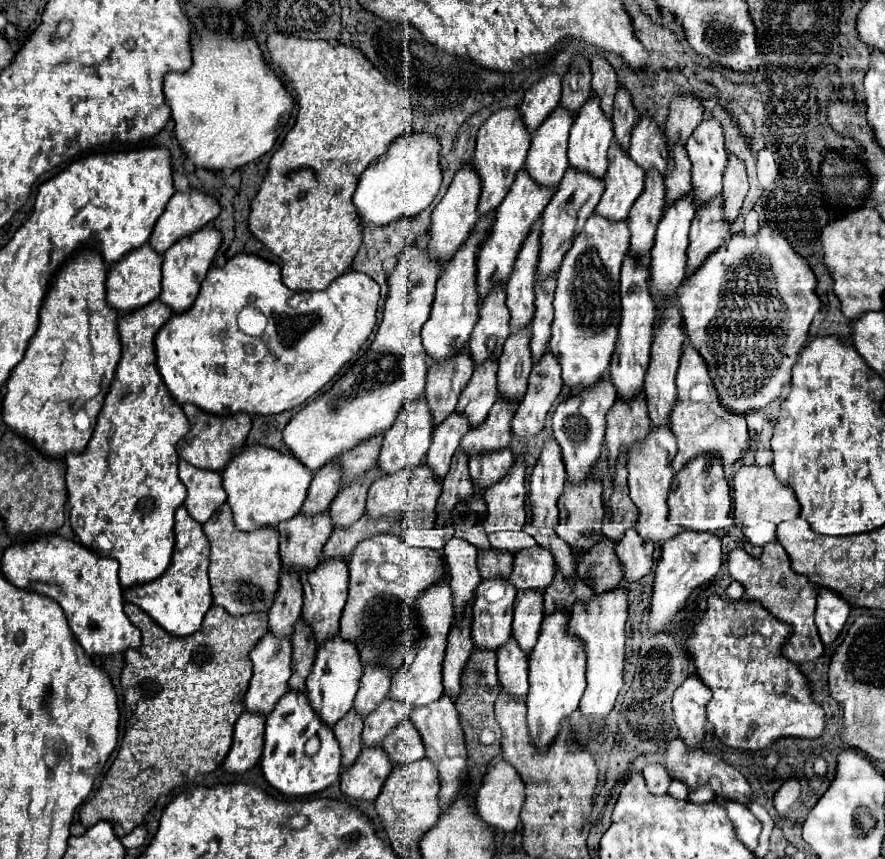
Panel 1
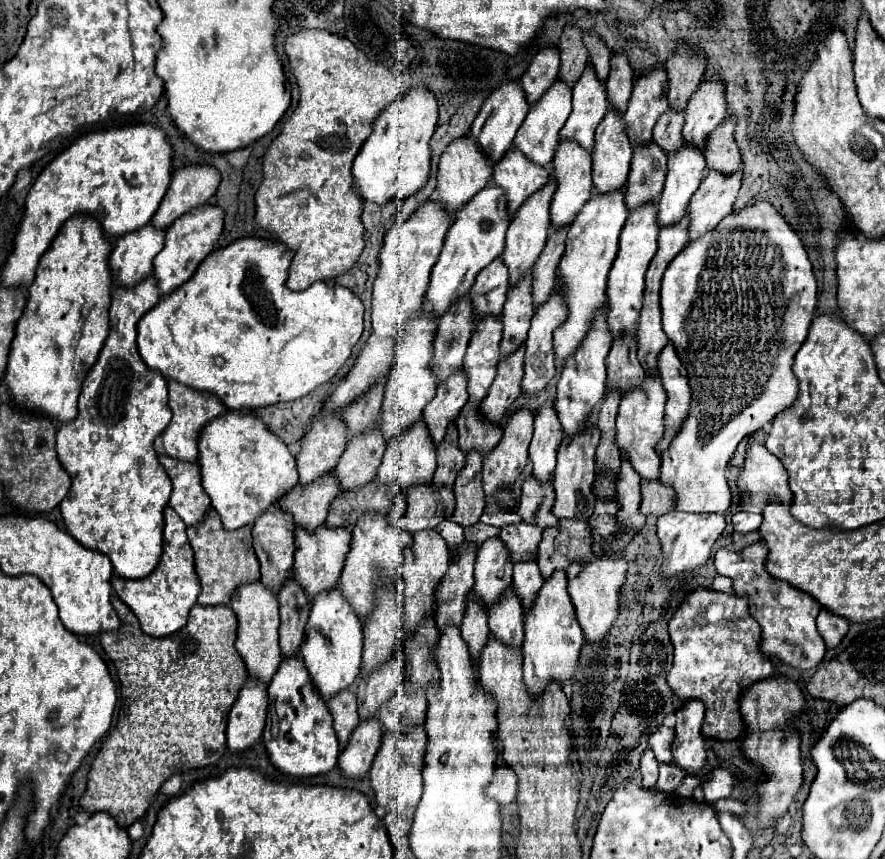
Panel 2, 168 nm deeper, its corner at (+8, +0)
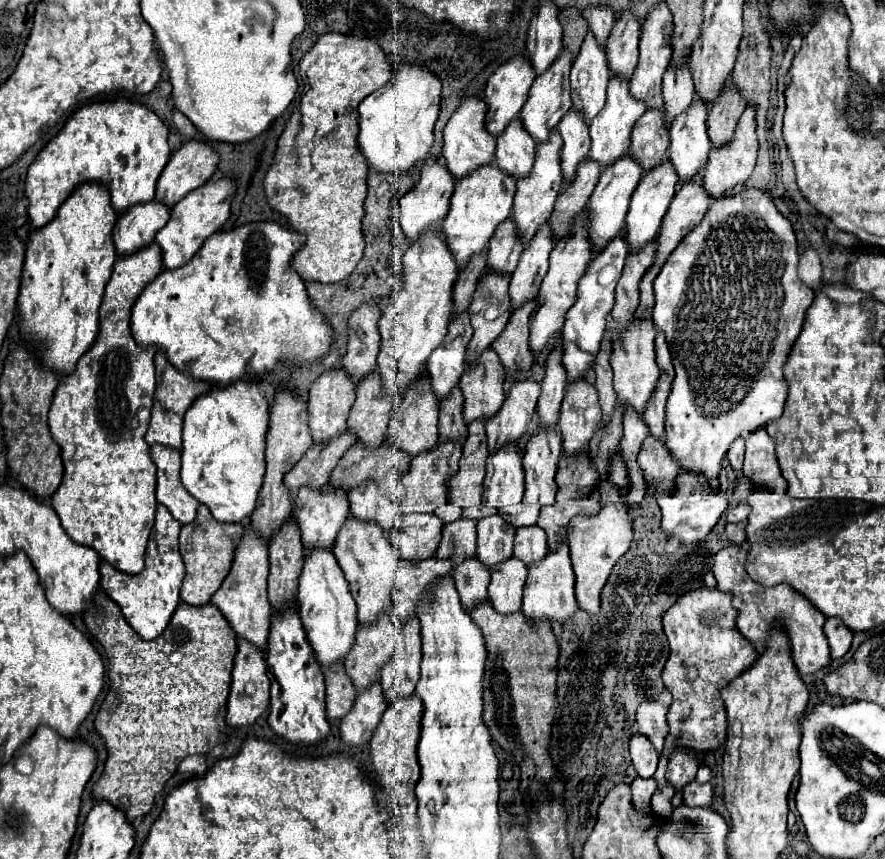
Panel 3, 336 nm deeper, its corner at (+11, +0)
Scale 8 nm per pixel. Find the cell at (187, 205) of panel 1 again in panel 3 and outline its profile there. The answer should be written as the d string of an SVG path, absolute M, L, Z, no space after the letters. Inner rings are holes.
M186 142L172 154L156 184L156 202L172 208L188 192L204 186L218 166L218 154L204 142Z

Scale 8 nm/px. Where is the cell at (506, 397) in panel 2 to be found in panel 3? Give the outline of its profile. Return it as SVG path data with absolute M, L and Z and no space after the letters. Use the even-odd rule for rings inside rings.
M534 300L518 308L516 314L510 316L508 326L498 336L492 350L498 354L500 364L504 366L506 374L514 374L518 370L516 362L524 362L524 370L530 370L532 356L528 356L528 316L534 310Z

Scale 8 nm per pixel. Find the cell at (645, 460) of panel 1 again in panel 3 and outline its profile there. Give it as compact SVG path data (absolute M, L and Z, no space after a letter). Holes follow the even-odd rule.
M634 320L632 328L628 328L618 342L612 346L612 370L614 370L614 390L618 394L618 400L624 408L632 406L640 416L646 410L648 400L652 398L656 384L660 380L660 368L654 362L654 338L656 338L656 328L652 320Z

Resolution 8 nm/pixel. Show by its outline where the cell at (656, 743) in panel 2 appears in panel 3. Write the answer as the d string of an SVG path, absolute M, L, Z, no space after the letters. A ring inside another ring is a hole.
M642 702L636 714L638 732L646 736L652 746L662 756L664 750L664 738L668 736L668 722L666 722L666 708L660 702Z

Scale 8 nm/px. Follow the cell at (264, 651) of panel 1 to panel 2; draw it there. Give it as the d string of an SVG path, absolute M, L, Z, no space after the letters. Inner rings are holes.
M261 580L257 582L249 582L249 584L241 584L239 590L233 592L229 606L233 608L235 616L237 616L237 652L241 654L241 658L247 664L249 676L257 676L261 682L269 684L269 680L273 678L273 674L277 672L283 654L279 648L279 608L277 608L277 596L271 594L271 590L261 584Z

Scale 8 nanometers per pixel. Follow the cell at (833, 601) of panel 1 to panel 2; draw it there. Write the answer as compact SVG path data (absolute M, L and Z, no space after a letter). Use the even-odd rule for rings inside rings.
M823 608L817 616L817 628L819 628L827 648L837 648L849 630L849 620L839 618L839 616L835 616Z

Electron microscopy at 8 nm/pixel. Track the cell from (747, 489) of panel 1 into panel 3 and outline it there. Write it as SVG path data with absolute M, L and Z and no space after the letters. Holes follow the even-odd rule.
M764 430L750 434L750 438L746 440L744 476L760 488L768 488L778 494L786 492L786 480L782 478L782 472L778 466L774 442Z

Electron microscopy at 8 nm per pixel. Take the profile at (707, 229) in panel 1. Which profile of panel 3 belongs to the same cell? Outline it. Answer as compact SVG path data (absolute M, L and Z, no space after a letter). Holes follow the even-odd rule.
M746 108L738 120L734 142L710 152L708 164L704 166L704 180L702 180L704 184L702 186L706 188L706 192L712 200L718 200L726 192L732 192L736 188L736 184L744 184L748 180L748 176L752 174L754 164L756 164L756 150L758 150L758 138L754 134L754 126L756 126L754 124L754 108Z

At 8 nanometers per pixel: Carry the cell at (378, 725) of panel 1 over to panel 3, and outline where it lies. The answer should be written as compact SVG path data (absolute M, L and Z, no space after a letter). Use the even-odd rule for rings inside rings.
M384 616L376 628L358 626L352 656L344 660L346 674L352 678L358 692L364 692L380 680L382 668L396 654L396 636L398 628L392 624L390 616Z

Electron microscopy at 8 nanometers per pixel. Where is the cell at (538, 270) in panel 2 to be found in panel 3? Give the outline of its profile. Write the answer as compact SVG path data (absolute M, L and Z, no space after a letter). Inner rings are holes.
M584 160L584 164L580 164L580 172L576 174L576 182L572 182L572 188L566 188L558 194L554 212L548 220L552 234L570 232L576 218L582 214L584 204L588 202L588 196L592 194L592 188L596 186L598 178L600 178L600 168L596 168L592 160Z

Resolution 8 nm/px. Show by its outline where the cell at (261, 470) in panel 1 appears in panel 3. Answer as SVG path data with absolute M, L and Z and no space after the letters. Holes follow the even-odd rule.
M236 384L228 388L212 388L200 396L184 416L184 446L182 446L182 484L202 504L206 504L218 522L242 522L254 510L262 480L266 474L266 432L268 432L268 402L258 390L258 384Z

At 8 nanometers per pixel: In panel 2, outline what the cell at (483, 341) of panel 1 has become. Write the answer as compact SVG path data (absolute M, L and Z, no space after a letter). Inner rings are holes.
M495 258L487 268L477 274L473 288L469 290L469 298L473 302L475 320L481 320L485 314L501 316L505 296L507 296L507 266L501 258Z

